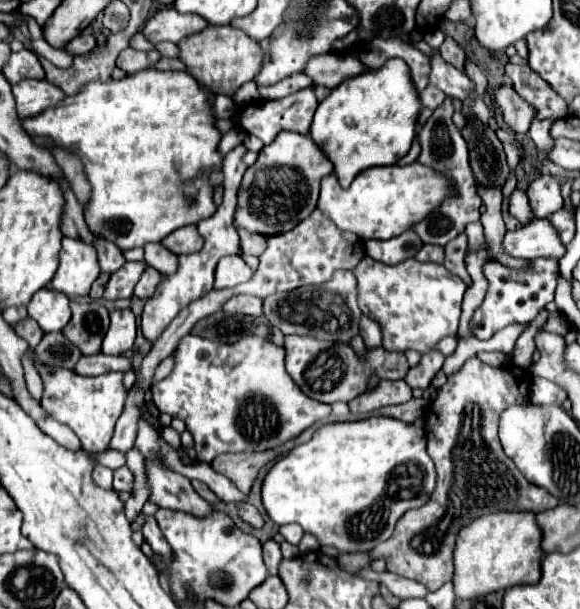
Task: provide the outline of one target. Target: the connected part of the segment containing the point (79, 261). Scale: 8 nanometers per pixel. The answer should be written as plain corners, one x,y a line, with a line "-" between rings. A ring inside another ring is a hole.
62,239
60,265
52,279
52,289
64,295
88,295
90,285
98,279
100,265
96,249
76,239

